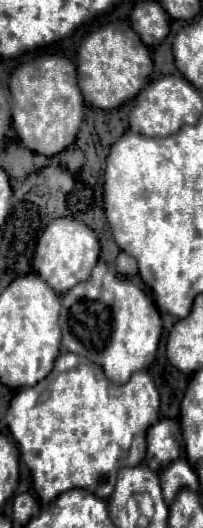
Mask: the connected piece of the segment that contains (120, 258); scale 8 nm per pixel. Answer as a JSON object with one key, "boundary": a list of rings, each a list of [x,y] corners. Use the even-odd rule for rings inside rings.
{"boundary":[[[121,251],[117,255],[117,259],[115,259],[115,269],[123,277],[133,277],[133,275],[137,275],[137,261],[131,255],[127,255],[127,253]]]}

